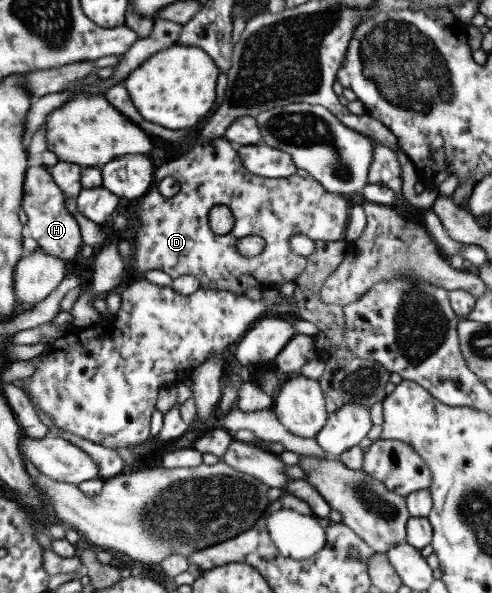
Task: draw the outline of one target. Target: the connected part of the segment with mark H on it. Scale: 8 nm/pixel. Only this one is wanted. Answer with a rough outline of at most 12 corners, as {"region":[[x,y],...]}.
{"region":[[28,168],[25,234],[68,263],[77,219],[50,168]]}

